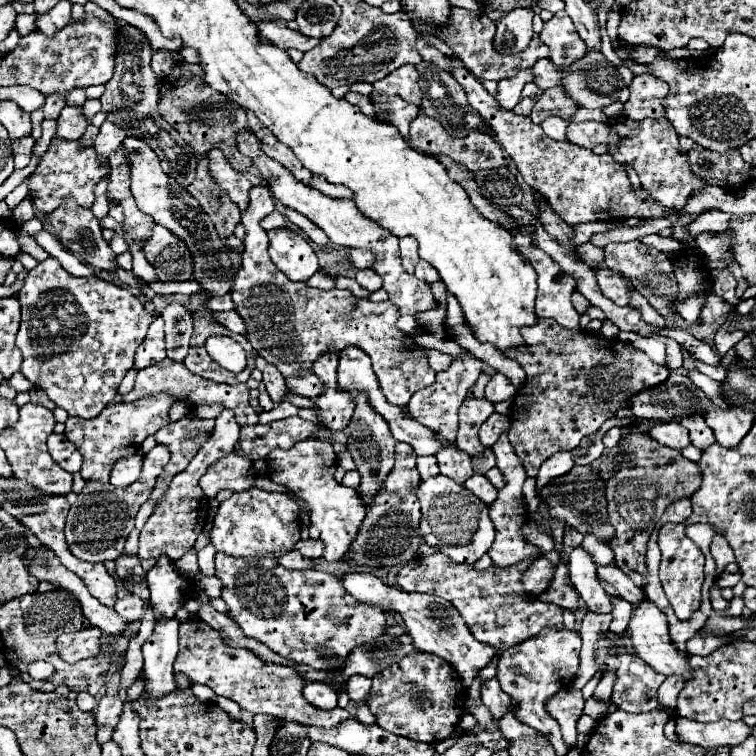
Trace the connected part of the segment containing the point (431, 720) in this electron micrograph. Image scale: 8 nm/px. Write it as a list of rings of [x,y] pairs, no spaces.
[[[416,650],[410,658],[384,668],[372,678],[368,708],[376,716],[376,724],[384,730],[436,746],[456,732],[458,720],[466,712],[466,698],[468,690],[448,662],[436,654]]]

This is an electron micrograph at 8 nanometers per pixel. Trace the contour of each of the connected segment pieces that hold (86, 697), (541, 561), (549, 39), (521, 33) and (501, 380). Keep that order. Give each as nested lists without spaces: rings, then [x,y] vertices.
[[[80,692],[78,698],[76,698],[76,702],[78,702],[78,708],[84,710],[84,712],[94,712],[94,708],[96,708],[94,696],[90,696],[90,694],[86,694],[86,692]]]
[[[544,556],[542,558],[536,558],[528,568],[526,572],[522,572],[522,586],[524,590],[528,590],[528,594],[540,594],[544,590],[548,590],[553,579],[552,563],[546,560]]]
[[[566,12],[556,14],[544,22],[540,40],[550,46],[550,60],[556,66],[570,66],[576,58],[582,58],[586,54],[584,40],[580,34],[576,34],[576,26],[572,26],[572,20]]]
[[[516,8],[508,12],[500,22],[496,22],[496,36],[494,36],[494,48],[500,54],[518,54],[522,52],[532,36],[532,8]]]
[[[494,374],[492,380],[486,384],[486,400],[490,400],[492,404],[512,400],[516,392],[518,388],[504,374]]]

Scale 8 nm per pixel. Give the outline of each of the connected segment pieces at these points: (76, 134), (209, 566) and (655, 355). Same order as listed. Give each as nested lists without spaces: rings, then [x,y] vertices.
[[[66,106],[56,120],[56,136],[66,138],[66,140],[78,140],[84,134],[86,126],[88,124],[84,122],[82,108]]]
[[[211,543],[198,551],[197,553],[198,565],[203,574],[205,575],[215,574],[214,564],[215,554],[216,550]]]
[[[634,336],[630,342],[634,342],[636,348],[646,352],[654,362],[658,362],[658,364],[666,362],[666,348],[664,348],[664,344],[648,340],[648,338],[642,338],[642,336]]]

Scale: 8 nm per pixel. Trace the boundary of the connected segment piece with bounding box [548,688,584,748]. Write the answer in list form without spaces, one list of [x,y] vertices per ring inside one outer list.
[[[564,690],[564,694],[558,694],[556,698],[552,698],[552,702],[548,704],[548,710],[554,714],[554,718],[558,718],[560,726],[562,726],[562,738],[564,744],[574,748],[578,738],[576,738],[576,718],[582,716],[582,708],[584,708],[584,698],[580,694],[580,690]]]

